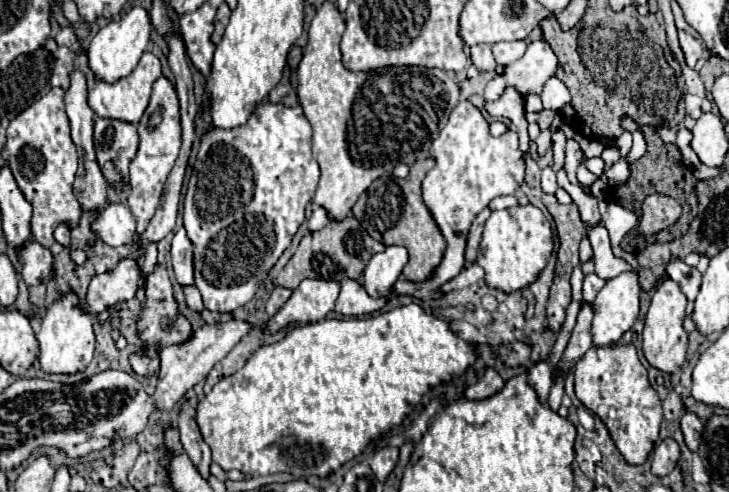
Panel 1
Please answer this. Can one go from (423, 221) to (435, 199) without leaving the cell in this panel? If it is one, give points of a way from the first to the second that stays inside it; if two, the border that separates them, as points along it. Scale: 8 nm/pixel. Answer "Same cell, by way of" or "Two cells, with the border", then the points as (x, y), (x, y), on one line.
Two cells, with the border (444, 255), (446, 240), (436, 220), (432, 217), (430, 209), (424, 203), (421, 192), (422, 181), (426, 173), (435, 166), (435, 160)

